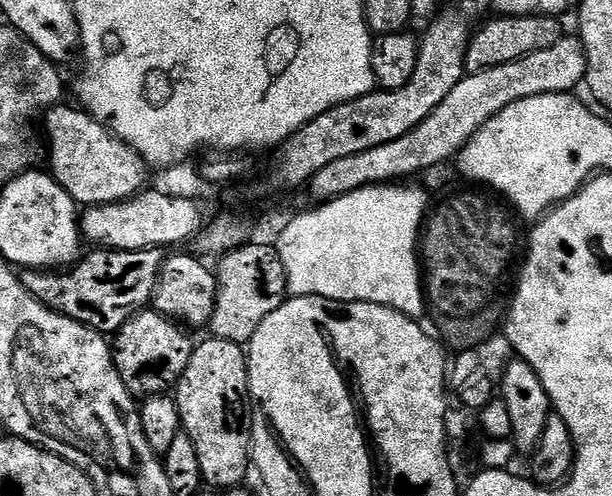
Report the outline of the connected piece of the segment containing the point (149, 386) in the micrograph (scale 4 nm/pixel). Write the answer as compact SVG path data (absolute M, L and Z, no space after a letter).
M154 308L140 310L120 328L113 338L113 357L121 380L132 394L154 396L170 391L178 383L196 347L186 333L190 334L175 319Z

